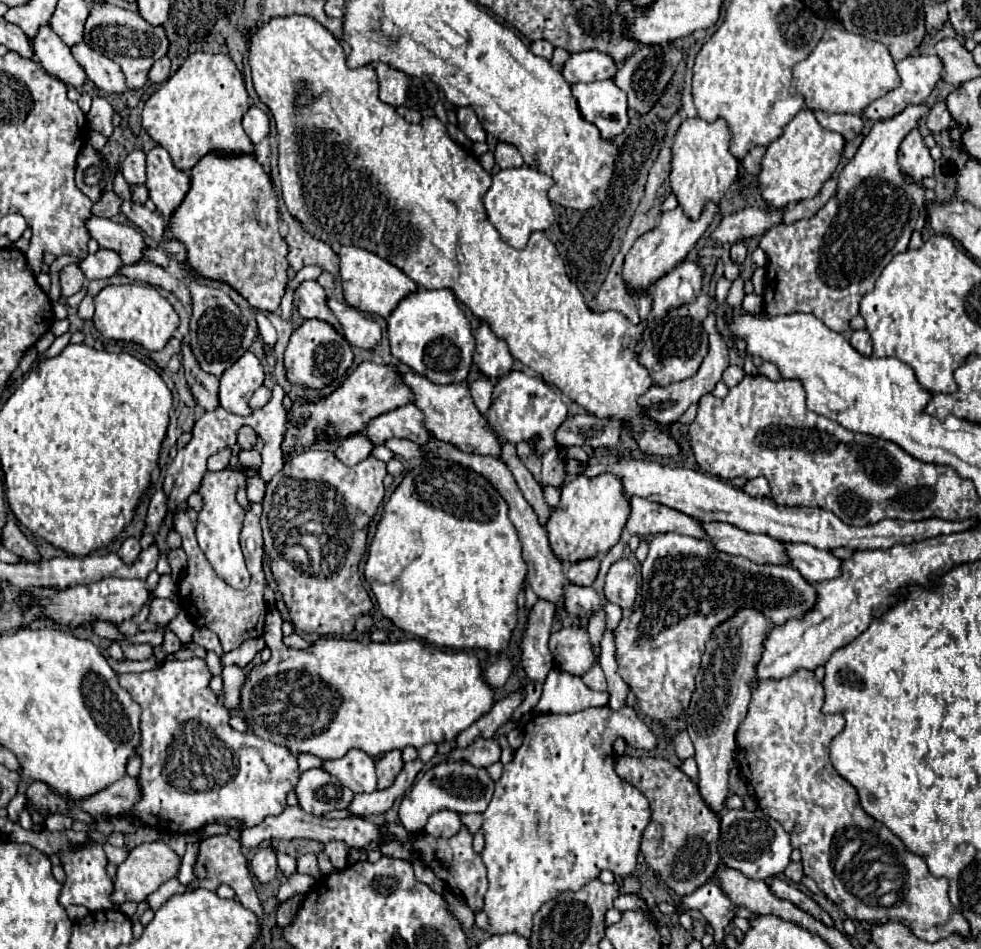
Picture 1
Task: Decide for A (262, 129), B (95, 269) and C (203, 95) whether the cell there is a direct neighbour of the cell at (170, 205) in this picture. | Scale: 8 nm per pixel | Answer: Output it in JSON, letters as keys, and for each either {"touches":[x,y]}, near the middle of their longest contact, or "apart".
{"A":"apart","B":"apart","C":{"touches":[171,159]}}

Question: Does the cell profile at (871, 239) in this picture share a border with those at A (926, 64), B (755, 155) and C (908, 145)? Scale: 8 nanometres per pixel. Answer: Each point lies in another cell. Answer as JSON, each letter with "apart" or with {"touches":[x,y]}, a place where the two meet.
{"A":{"touches":[900,112]},"B":"apart","C":{"touches":[899,145]}}

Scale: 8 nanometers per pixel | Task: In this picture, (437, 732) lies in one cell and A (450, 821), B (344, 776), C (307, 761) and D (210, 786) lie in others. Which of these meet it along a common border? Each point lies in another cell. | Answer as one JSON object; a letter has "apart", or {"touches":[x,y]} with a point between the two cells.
{"A":"apart","B":{"touches":[351,749]},"C":{"touches":[312,755]},"D":{"touches":[272,741]}}

